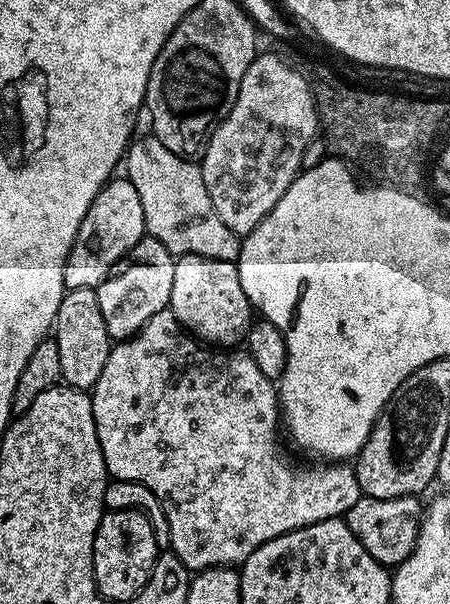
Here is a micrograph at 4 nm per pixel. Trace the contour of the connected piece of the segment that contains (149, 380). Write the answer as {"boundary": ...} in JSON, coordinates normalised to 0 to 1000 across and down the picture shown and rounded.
{"boundary":[[[369,513],[369,515],[364,515],[364,517],[356,517],[356,518],[353,518],[353,520],[344,520],[344,522],[342,522],[342,523],[340,523],[340,525],[338,525],[338,526],[333,526],[333,528],[331,528],[331,531],[327,531],[327,535],[322,535],[322,536],[320,536],[320,538],[318,538],[318,541],[313,541],[313,545],[311,545],[311,546],[307,546],[307,548],[304,548],[304,551],[302,551],[302,553],[298,553],[298,556],[291,556],[291,558],[287,558],[287,561],[282,561],[282,563],[271,563],[271,565],[267,565],[267,566],[260,566],[260,568],[253,568],[253,570],[251,570],[251,571],[249,571],[249,575],[244,575],[244,578],[242,578],[242,591],[240,591],[240,593],[238,593],[238,606],[229,606],[229,619],[220,619],[220,632],[211,632],[211,639],[209,639],[209,641],[207,641],[207,644],[202,644],[202,661],[204,661],[204,666],[207,666],[207,690],[209,690],[209,692],[211,692],[211,712],[213,712],[213,714],[216,714],[216,724],[218,724],[218,725],[220,725],[220,738],[222,738],[222,740],[224,740],[224,743],[227,743],[227,745],[229,745],[229,758],[231,758],[231,760],[233,760],[233,776],[238,776],[238,778],[240,778],[240,781],[242,781],[242,786],[244,786],[244,790],[249,790],[249,793],[253,793],[253,795],[280,795],[280,796],[282,796],[282,798],[311,798],[311,801],[316,801],[316,803],[318,803],[318,805],[327,805],[327,811],[336,811],[336,818],[344,818],[344,825],[353,825],[353,838],[362,838],[362,851],[371,851],[371,871],[373,871],[373,873],[376,873],[376,907],[378,907],[378,909],[380,909],[380,911],[382,911],[382,912],[384,912],[384,916],[389,916],[389,917],[391,917],[391,921],[396,921],[396,922],[398,922],[398,925],[402,925],[402,927],[404,927],[404,929],[407,929],[407,932],[411,932],[411,939],[413,939],[413,940],[418,940],[418,942],[422,942],[422,944],[444,944],[444,942],[451,942],[451,940],[496,940],[496,939],[502,939],[502,937],[533,937],[533,935],[538,935],[538,934],[542,934],[542,932],[544,932],[544,927],[547,927],[547,924],[549,924],[549,922],[553,922],[553,919],[558,919],[558,916],[562,916],[562,912],[564,912],[564,911],[567,911],[567,909],[571,909],[571,907],[573,907],[573,906],[576,906],[576,904],[584,904],[584,897],[593,897],[593,896],[596,896],[596,894],[600,894],[600,892],[602,892],[602,891],[620,891],[620,889],[622,889],[622,887],[627,887],[627,886],[629,886],[629,884],[638,884],[638,882],[640,882],[640,881],[644,881],[644,879],[647,879],[647,877],[664,877],[664,876],[667,876],[667,874],[671,874],[671,873],[673,873],[673,871],[691,871],[691,869],[693,869],[693,868],[698,868],[698,866],[700,866],[700,864],[718,864],[718,863],[720,863],[720,861],[744,861],[744,859],[751,859],[751,858],[758,858],[758,856],[764,856],[764,851],[767,851],[767,848],[769,848],[769,846],[771,846],[771,844],[780,844],[780,838],[789,838],[789,831],[791,831],[791,829],[793,829],[793,828],[796,828],[796,826],[798,826],[798,823],[802,823],[802,821],[804,821],[804,820],[807,820],[807,816],[804,816],[804,813],[802,813],[802,806],[800,806],[800,805],[798,805],[798,798],[796,798],[796,796],[793,796],[793,785],[791,785],[791,780],[787,780],[787,776],[784,776],[784,775],[782,775],[782,773],[778,773],[778,770],[776,770],[776,768],[773,768],[773,767],[767,767],[767,765],[704,765],[704,770],[700,770],[700,772],[698,772],[698,775],[667,775],[667,772],[664,772],[664,770],[660,770],[660,768],[651,768],[651,762],[649,762],[649,758],[647,758],[647,757],[642,757],[642,755],[633,755],[633,748],[631,748],[631,745],[629,745],[629,743],[624,743],[624,735],[622,735],[622,732],[620,732],[620,730],[616,730],[616,709],[618,709],[618,715],[620,715],[620,704],[622,704],[622,702],[624,702],[624,700],[627,700],[627,694],[624,694],[624,671],[622,671],[622,667],[620,667],[620,664],[618,664],[618,661],[616,661],[616,636],[613,636],[613,634],[609,634],[609,631],[602,631],[602,629],[598,629],[598,627],[596,627],[596,626],[593,626],[593,619],[584,619],[584,613],[576,613],[576,606],[567,606],[567,593],[558,593],[558,591],[556,591],[556,589],[553,589],[553,584],[551,584],[551,581],[544,581],[544,579],[493,579],[493,578],[491,578],[491,576],[489,576],[489,575],[482,575],[482,573],[458,573],[458,571],[456,571],[456,570],[453,570],[453,568],[449,568],[449,565],[444,565],[444,563],[440,563],[440,561],[436,561],[436,560],[431,560],[431,558],[429,558],[429,556],[427,556],[427,555],[422,555],[422,551],[420,551],[420,550],[418,550],[418,548],[411,548],[411,546],[407,546],[407,545],[404,545],[404,541],[402,541],[402,535],[398,535],[398,533],[396,533],[396,530],[393,530],[393,528],[391,528],[391,526],[389,526],[389,520],[387,520],[387,518],[384,518],[384,515],[382,515],[382,513]]]}

